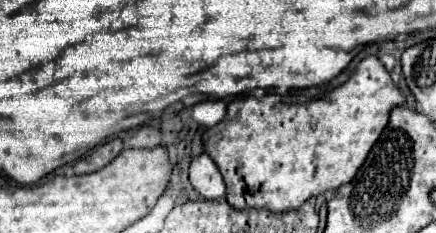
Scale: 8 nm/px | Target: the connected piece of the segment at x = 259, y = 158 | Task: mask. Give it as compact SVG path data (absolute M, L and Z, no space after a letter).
M366 56L346 84L334 88L326 98L310 104L284 104L277 94L232 100L224 120L208 130L204 148L222 172L226 182L226 200L234 208L266 208L270 212L292 210L312 196L348 184L386 128L390 110L402 104L406 104L406 100L392 82L390 72L376 56Z

